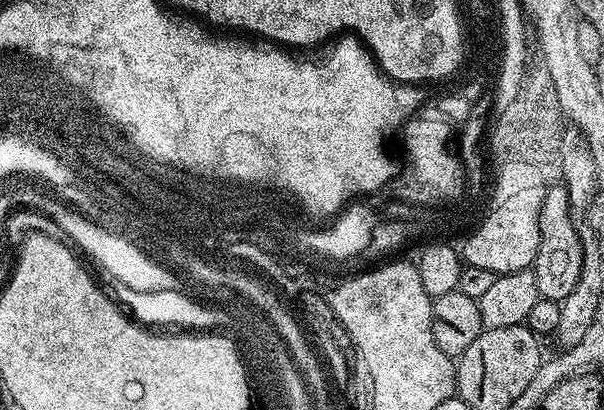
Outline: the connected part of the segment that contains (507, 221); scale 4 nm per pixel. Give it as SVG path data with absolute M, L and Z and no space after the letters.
M523 191L523 195L514 195L511 203L505 204L503 211L495 211L495 215L487 219L487 227L482 227L479 235L465 244L465 263L477 269L489 269L496 276L528 270L534 264L539 248L541 205L539 191Z

